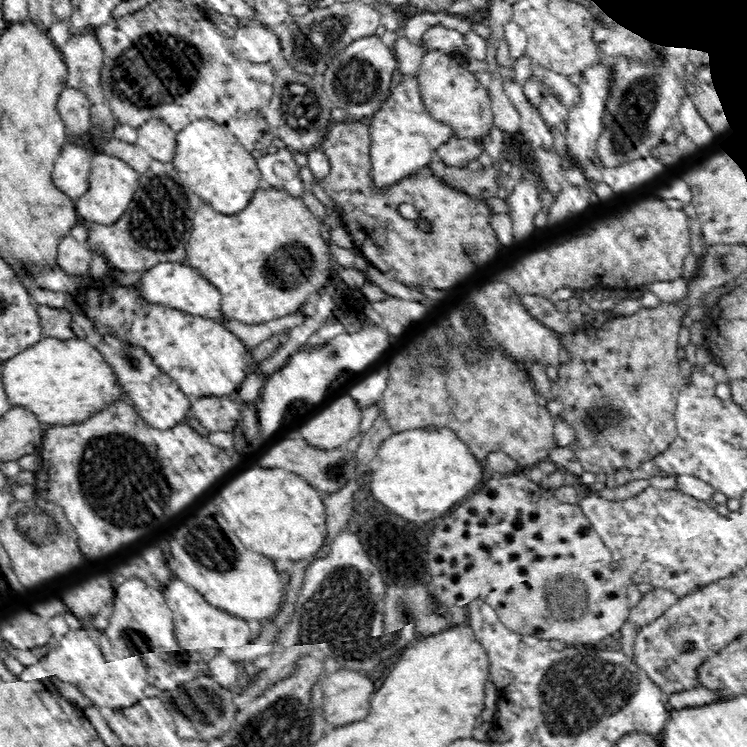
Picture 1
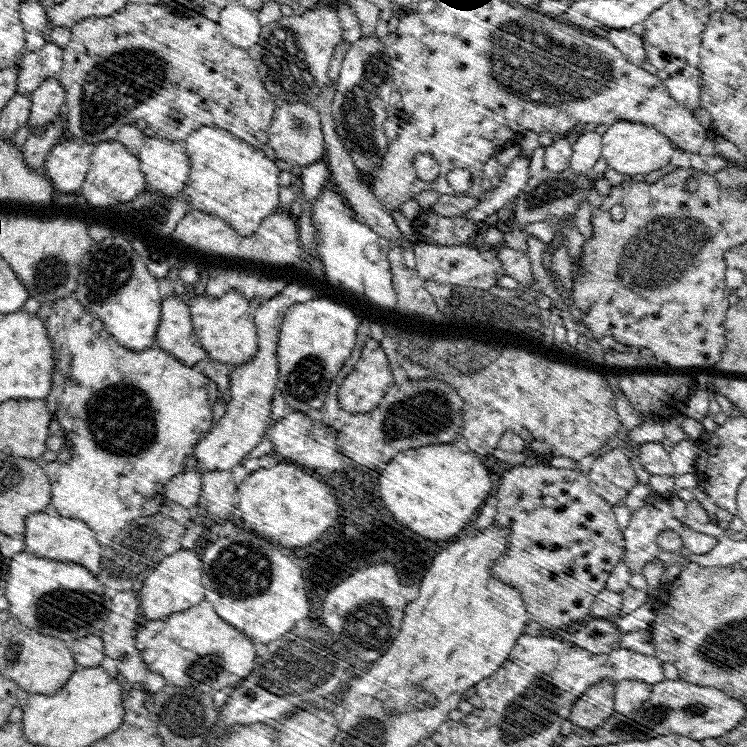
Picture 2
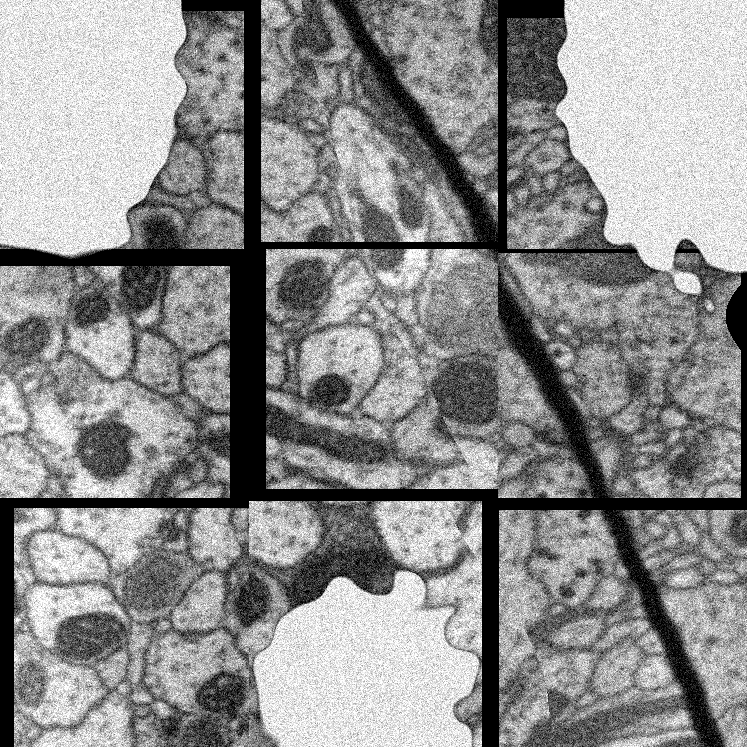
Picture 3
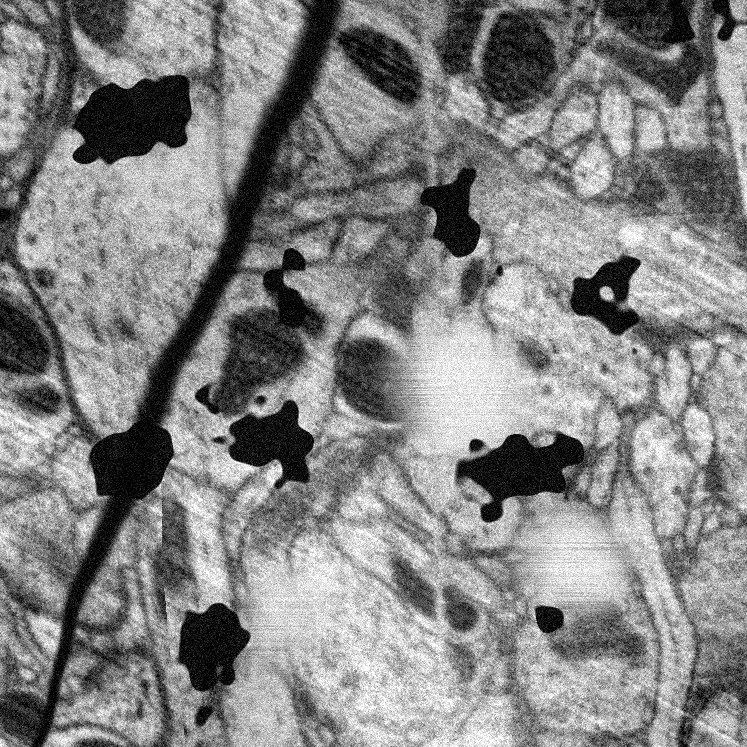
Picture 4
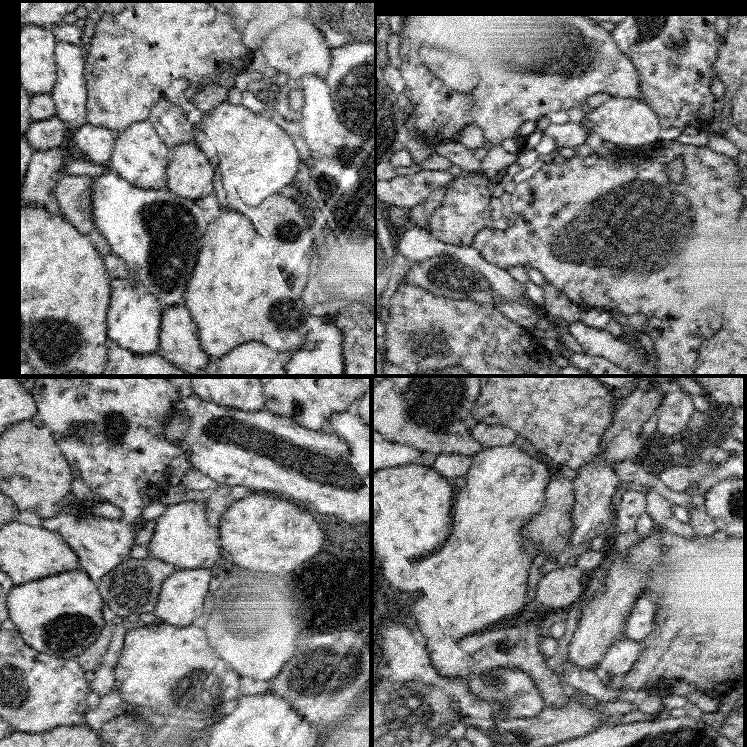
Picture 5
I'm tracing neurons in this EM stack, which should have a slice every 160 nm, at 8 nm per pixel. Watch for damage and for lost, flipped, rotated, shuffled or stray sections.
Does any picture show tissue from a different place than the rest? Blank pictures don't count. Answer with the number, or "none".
4

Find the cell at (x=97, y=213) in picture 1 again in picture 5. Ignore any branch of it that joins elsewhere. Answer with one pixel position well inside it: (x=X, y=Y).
(x=139, y=157)

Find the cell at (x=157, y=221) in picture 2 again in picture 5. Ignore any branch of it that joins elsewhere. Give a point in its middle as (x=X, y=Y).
(x=73, y=194)

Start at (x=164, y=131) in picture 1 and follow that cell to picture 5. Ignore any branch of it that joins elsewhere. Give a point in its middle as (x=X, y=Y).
(x=189, y=174)

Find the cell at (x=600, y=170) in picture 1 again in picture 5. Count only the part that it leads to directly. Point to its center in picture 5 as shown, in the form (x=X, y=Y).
(x=630, y=122)

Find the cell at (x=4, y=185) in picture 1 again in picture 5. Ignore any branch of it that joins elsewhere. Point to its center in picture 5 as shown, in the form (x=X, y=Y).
(x=58, y=285)

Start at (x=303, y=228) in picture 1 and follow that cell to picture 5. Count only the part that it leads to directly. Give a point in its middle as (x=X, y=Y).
(x=245, y=288)

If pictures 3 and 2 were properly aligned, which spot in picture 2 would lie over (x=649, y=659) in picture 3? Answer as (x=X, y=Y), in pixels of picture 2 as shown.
(x=630, y=667)

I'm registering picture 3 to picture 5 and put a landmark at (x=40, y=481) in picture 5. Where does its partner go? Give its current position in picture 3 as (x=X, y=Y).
(x=24, y=489)

